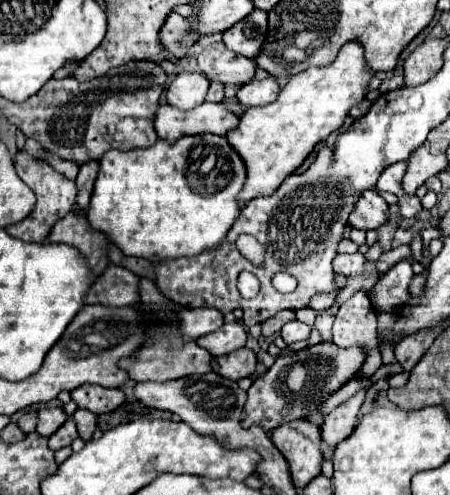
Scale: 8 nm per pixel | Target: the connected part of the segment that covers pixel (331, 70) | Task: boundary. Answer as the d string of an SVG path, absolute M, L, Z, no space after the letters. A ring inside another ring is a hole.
M352 41L340 49L336 61L328 67L310 67L308 71L294 75L274 103L246 109L238 127L226 133L230 145L234 145L242 161L246 161L248 175L242 193L238 193L238 201L246 205L246 201L252 201L254 197L274 193L282 179L290 177L304 163L316 143L342 127L348 109L364 99L366 85L372 77L374 73L370 75L366 69L362 45Z

